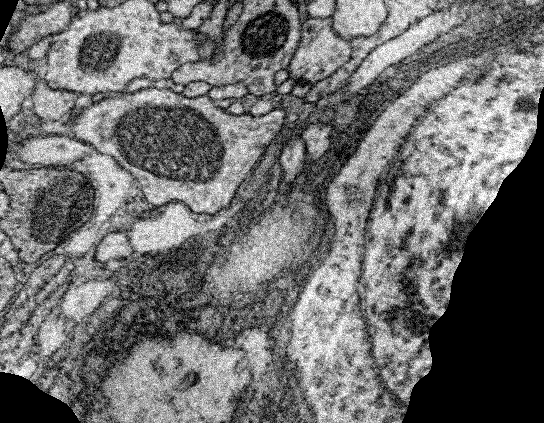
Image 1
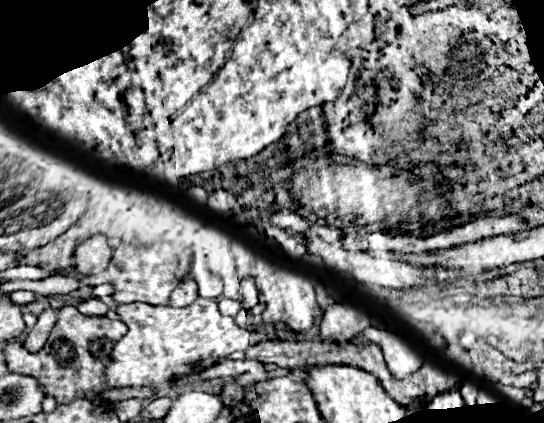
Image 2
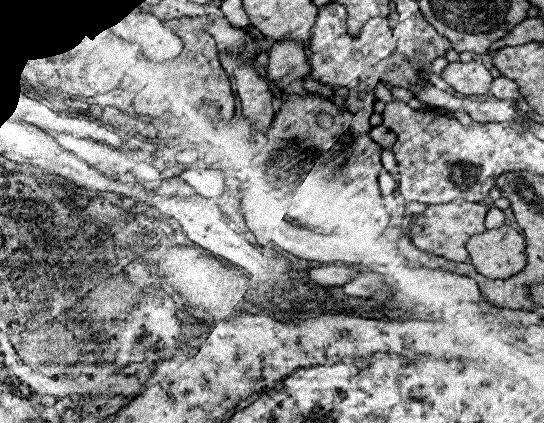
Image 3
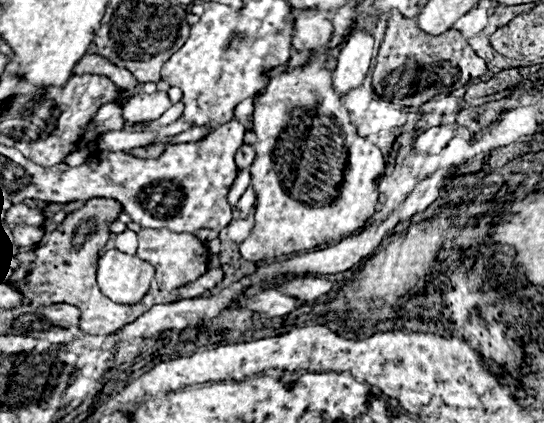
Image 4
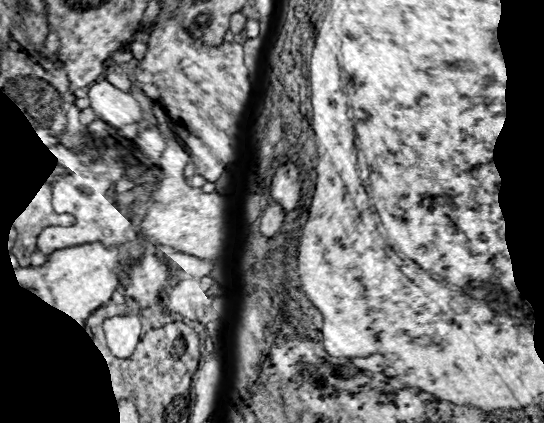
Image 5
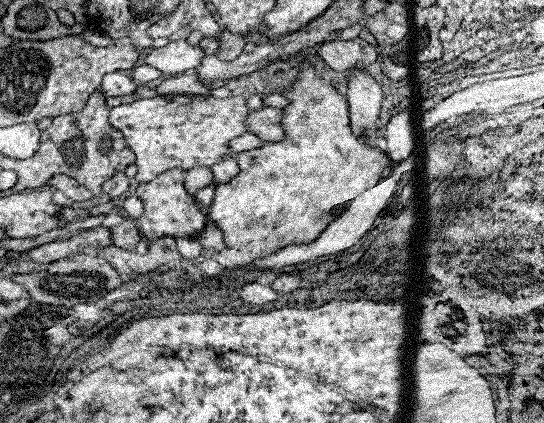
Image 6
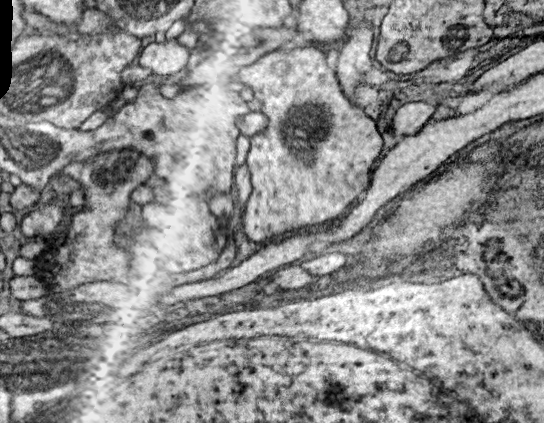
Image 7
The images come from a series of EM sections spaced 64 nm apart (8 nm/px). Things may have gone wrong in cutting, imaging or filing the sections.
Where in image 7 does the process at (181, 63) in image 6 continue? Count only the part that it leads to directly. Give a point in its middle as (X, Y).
(163, 59)

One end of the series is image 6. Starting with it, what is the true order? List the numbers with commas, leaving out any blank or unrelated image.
6, 2, 5, 7, 3, 4, 1

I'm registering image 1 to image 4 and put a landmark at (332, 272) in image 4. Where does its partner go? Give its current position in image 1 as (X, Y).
(270, 188)

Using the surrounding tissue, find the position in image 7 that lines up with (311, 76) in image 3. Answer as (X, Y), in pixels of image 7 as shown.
(293, 22)

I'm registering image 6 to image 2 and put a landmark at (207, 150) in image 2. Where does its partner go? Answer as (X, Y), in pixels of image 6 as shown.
(290, 325)

